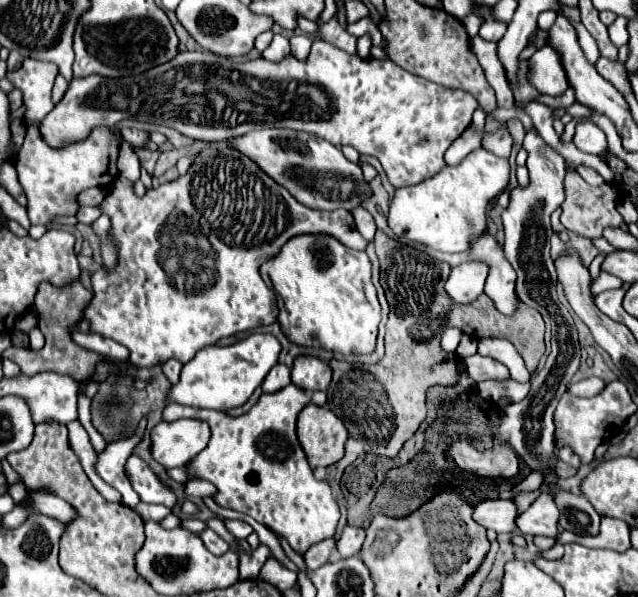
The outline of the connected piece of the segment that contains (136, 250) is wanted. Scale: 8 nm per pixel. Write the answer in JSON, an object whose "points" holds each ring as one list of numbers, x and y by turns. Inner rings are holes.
{"points":[[226,142,208,144,208,148,204,148,196,156,186,176,180,176,176,182,150,188,142,198,134,194,132,186,134,184,128,182,124,176,118,176,116,190,112,194,106,194,104,202,100,204,102,212,112,218,112,240,118,248,118,258,112,268,104,266,100,272,92,276,94,298,84,310,84,320,90,322,92,330,126,346,130,350,130,360,144,368,152,368,159,363,164,364,170,358,176,358,182,364,186,364,188,360,194,358,198,350,216,344,220,338,228,338,232,334,254,330,258,326,276,322,278,318,276,294,264,284,264,280,258,274,258,268,264,260,276,256,290,238,298,234,322,232,338,238,342,244,346,244,352,250,366,248,364,238,356,230,354,218,348,210,328,212,328,210,306,208,286,188,282,188,268,174,256,168,256,164,250,158,228,148],[176,214,196,218,202,228,202,234,212,244,214,262,216,262,216,276,212,286,204,286,202,290,194,290,194,292,188,292,186,288,170,286,170,274,166,274,166,270,160,266,162,262,158,262,158,252,162,248,160,228,170,216]]}

